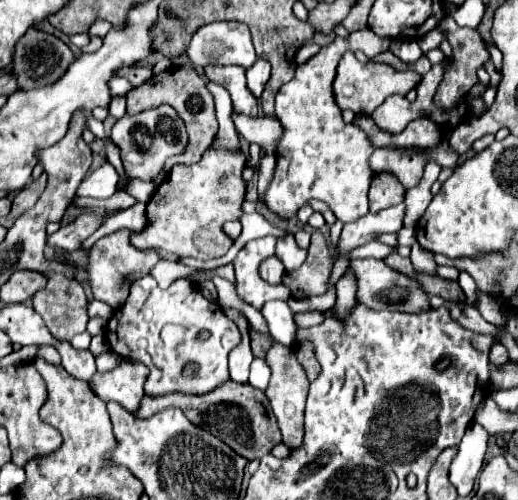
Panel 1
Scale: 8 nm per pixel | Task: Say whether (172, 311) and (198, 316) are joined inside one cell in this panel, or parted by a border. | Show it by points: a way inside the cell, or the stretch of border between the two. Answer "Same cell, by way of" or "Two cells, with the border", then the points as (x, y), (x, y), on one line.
Same cell, by way of (185, 312)

